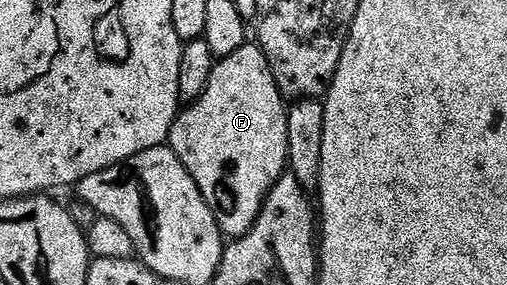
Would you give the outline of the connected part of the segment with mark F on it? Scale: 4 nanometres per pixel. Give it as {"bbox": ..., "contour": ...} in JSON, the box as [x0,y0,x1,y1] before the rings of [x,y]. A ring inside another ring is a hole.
{"bbox":[168,42,288,238],"contour":[[[248,42],[236,54],[221,57],[208,78],[208,86],[198,100],[193,101],[174,118],[168,145],[195,179],[204,202],[211,207],[223,237],[237,238],[248,234],[264,206],[266,196],[287,171],[288,111],[287,101],[272,78],[270,63],[257,43]]]}

